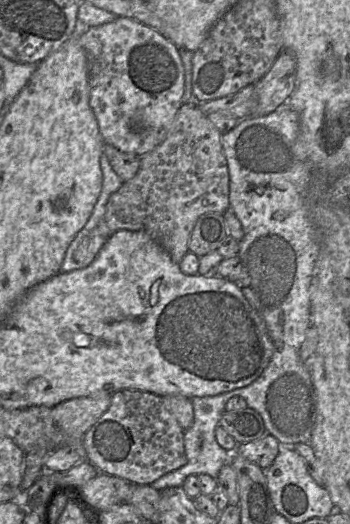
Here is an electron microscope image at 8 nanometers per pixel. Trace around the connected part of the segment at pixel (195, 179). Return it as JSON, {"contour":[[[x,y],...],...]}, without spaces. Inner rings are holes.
{"contour":[[[195,100],[183,103],[175,115],[171,131],[167,138],[152,151],[141,156],[138,173],[109,198],[104,216],[97,231],[109,238],[118,230],[144,231],[158,242],[176,262],[189,252],[188,244],[191,232],[198,218],[206,213],[224,214],[229,209],[229,172],[223,153],[222,134],[201,112]]]}

